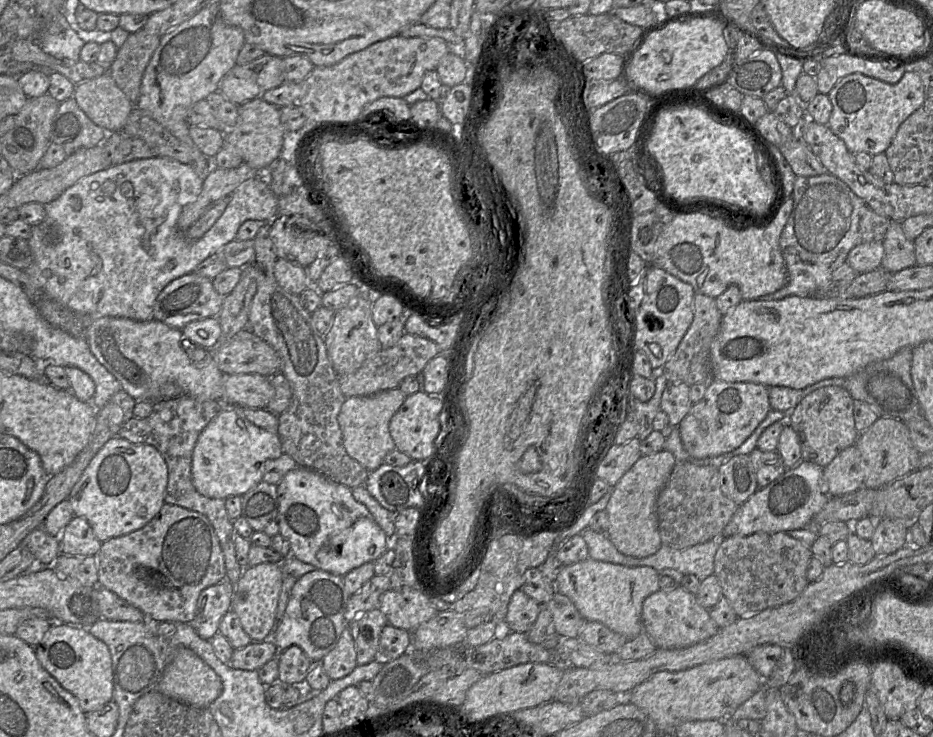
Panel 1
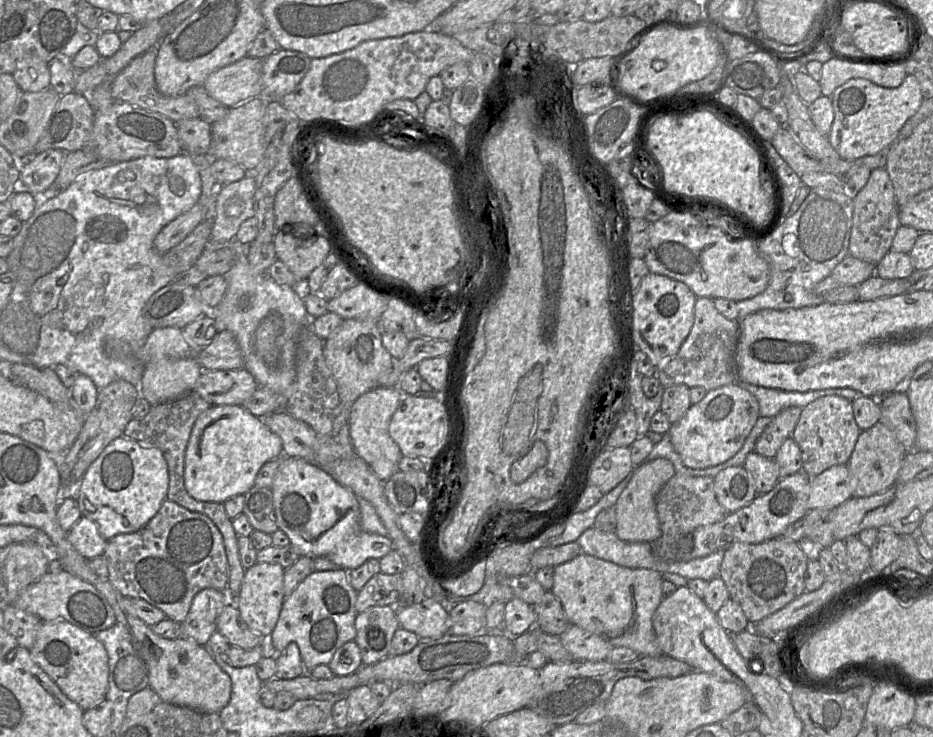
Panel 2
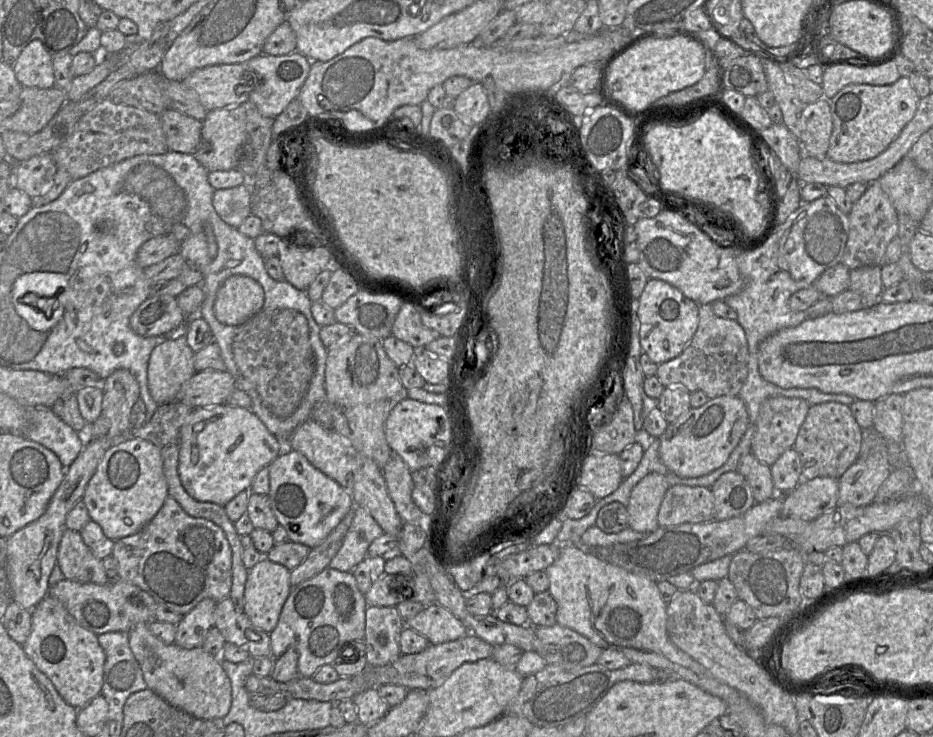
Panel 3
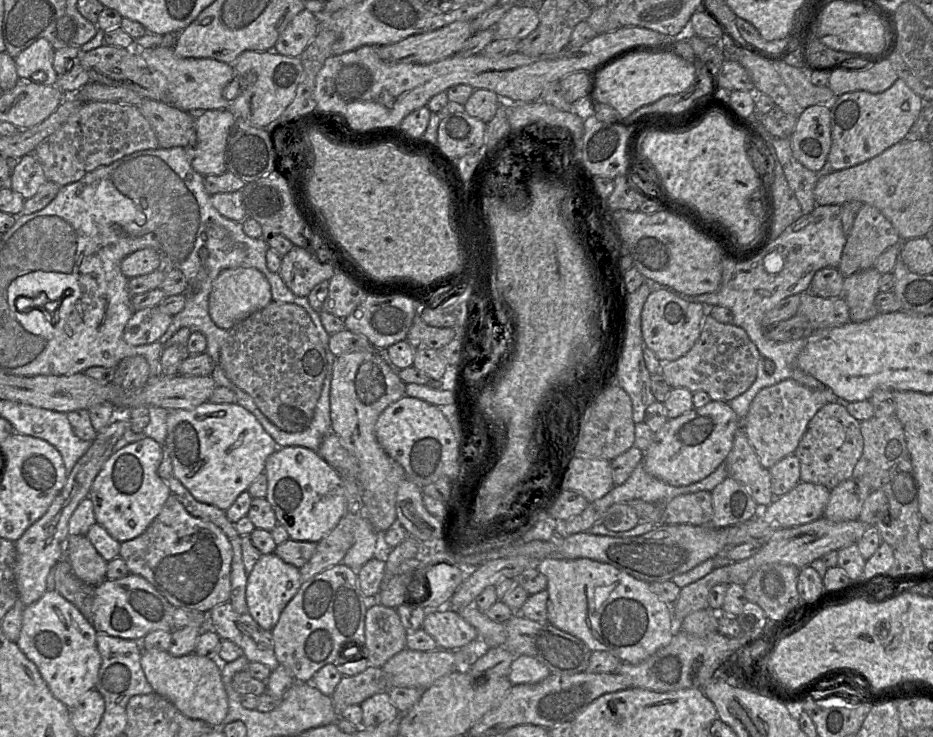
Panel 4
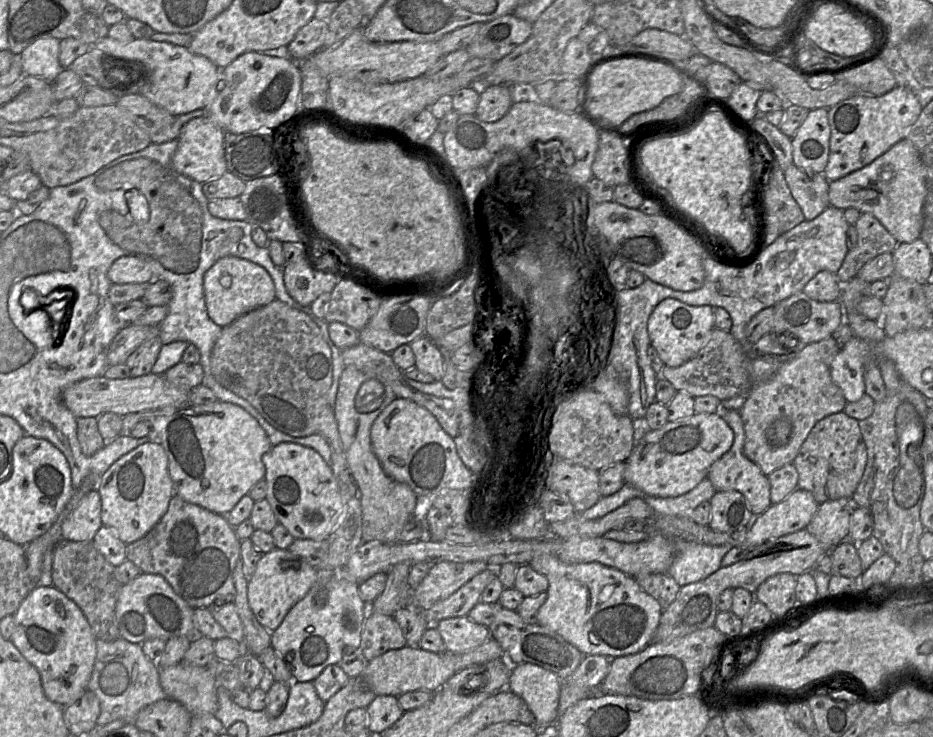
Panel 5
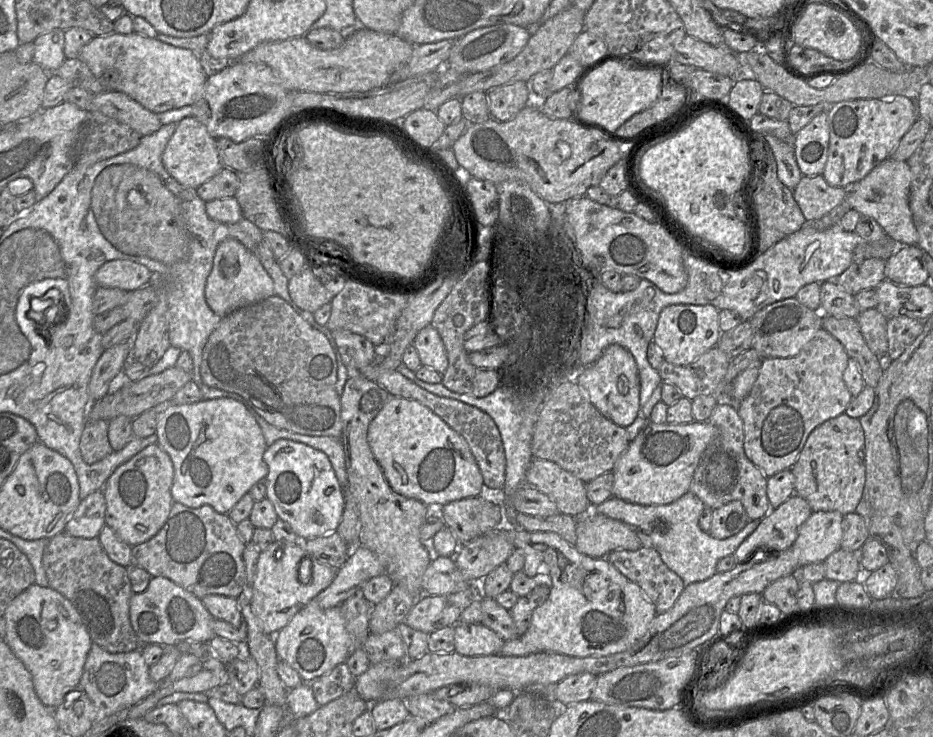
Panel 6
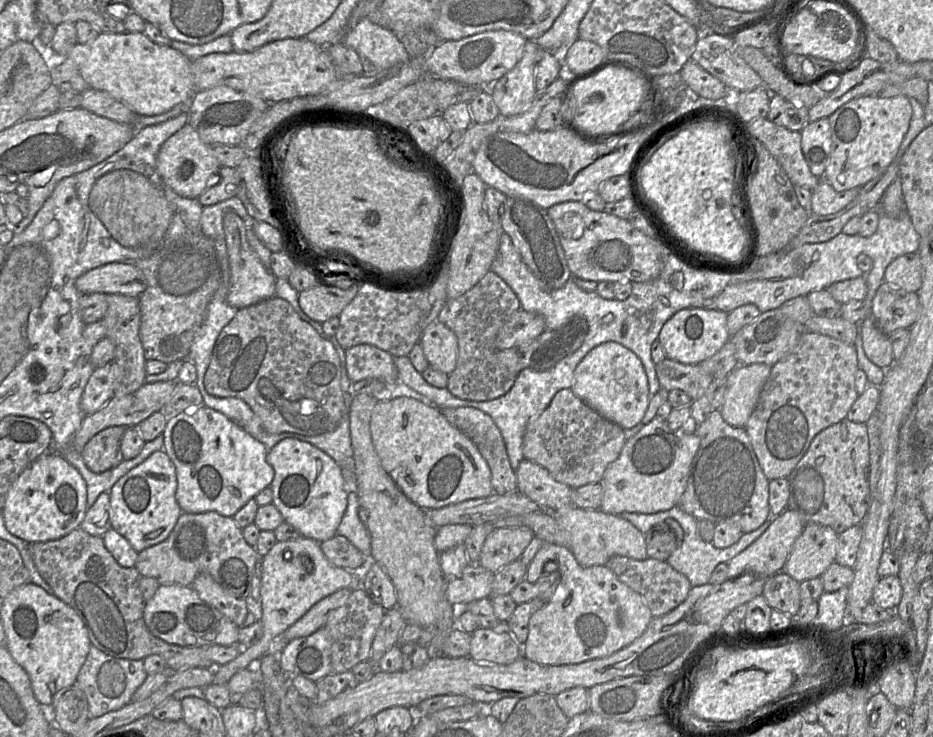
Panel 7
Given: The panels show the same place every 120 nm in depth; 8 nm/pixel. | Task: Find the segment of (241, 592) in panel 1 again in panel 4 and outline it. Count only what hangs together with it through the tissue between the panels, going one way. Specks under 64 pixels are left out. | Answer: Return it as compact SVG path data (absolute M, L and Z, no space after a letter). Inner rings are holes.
M275 553L260 557L248 574L246 586L249 612L260 628L271 631L276 626L281 612L296 595L302 583L299 568L285 563Z

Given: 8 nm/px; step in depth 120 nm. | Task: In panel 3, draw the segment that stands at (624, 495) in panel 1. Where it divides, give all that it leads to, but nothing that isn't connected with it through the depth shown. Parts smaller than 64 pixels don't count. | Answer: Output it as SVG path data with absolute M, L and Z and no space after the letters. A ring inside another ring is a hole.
M656 472L643 477L632 489L627 504L628 527L642 533L652 533L658 527L658 511L667 489L666 478Z

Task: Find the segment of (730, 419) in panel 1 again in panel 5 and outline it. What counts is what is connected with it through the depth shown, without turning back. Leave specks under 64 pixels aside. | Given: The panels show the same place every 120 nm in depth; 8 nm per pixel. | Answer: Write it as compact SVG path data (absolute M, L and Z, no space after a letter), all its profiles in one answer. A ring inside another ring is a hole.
M720 412L694 413L663 427L650 430L636 444L626 460L624 480L643 494L676 497L691 491L707 474L711 465L732 446L734 432Z

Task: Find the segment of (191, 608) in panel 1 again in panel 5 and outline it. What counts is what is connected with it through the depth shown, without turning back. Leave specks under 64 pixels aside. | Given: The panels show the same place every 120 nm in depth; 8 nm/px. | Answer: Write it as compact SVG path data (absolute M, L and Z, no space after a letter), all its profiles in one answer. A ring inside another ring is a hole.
M174 494L159 522L141 539L126 546L126 559L142 573L161 575L191 608L233 602L233 571L241 558L241 540L225 515L213 513Z

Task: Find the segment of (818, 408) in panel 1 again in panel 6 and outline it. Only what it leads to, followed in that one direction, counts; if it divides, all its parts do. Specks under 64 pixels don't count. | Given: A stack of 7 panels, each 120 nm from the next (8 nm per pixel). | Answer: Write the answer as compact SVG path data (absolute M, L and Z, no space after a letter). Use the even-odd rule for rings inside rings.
M844 413L816 427L791 470L795 476L795 494L804 498L813 512L837 511L843 515L856 512L866 482L866 444L860 420Z

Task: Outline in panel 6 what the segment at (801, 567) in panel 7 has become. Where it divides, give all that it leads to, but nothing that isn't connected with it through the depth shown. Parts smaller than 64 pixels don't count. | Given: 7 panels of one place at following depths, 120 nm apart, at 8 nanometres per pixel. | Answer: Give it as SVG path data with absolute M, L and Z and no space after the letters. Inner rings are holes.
M837 511L813 512L801 526L792 548L800 567L824 562L841 546L844 515Z

